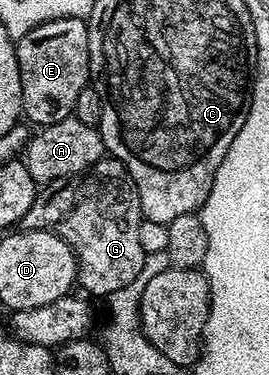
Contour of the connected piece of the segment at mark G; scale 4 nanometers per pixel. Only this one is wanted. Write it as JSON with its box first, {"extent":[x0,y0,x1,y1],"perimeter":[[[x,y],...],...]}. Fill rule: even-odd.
{"extent":[57,156,145,299],"perimeter":[[[104,156],[91,166],[87,179],[87,190],[84,193],[82,190],[69,215],[57,226],[57,236],[70,247],[75,257],[77,281],[80,286],[83,284],[82,292],[92,298],[106,299],[121,291],[121,287],[129,287],[129,283],[141,275],[145,218],[139,202],[139,188],[116,157]]]}

